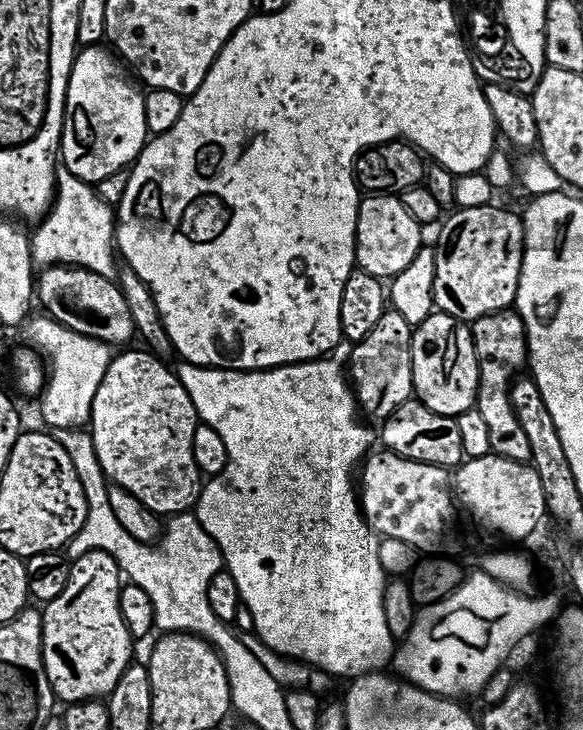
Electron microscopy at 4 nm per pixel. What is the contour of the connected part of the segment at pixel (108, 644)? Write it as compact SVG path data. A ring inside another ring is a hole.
M92 554L73 559L71 561L72 573L69 574L64 589L60 593L57 591L51 597L53 600L42 608L40 652L44 655L44 669L52 691L59 699L61 696L64 702L79 702L99 697L100 688L106 687L107 689L114 685L133 659L131 656L134 637L120 613L119 589L117 587L104 588L97 579L98 566L95 559L97 557Z

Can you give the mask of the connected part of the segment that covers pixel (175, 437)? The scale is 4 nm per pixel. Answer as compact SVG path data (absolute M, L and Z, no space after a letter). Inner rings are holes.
M120 350L113 355L112 361L108 363L106 374L102 378L102 382L98 386L98 390L94 394L90 405L90 431L92 433L92 441L94 442L94 450L98 454L98 462L102 466L105 477L115 487L125 488L127 492L138 497L140 501L152 512L161 518L169 518L176 513L189 511L200 499L200 490L202 487L202 473L200 467L194 462L194 450L192 449L192 439L194 438L194 430L198 423L196 407L190 398L190 394L186 394L186 390L182 386L179 375L175 371L172 372L164 365L165 361L161 357L149 350L143 352L124 352L128 350Z

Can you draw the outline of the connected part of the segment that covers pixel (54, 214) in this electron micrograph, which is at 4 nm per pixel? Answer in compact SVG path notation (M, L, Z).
M63 166L54 172L54 199L46 215L39 221L40 225L30 236L32 246L32 263L36 266L51 266L53 264L74 264L77 268L94 270L94 274L115 277L118 272L118 256L114 251L114 208L96 193L93 185L79 180L70 170Z

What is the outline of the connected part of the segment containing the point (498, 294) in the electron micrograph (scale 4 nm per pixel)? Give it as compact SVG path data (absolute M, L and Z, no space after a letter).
M496 202L457 207L439 225L440 241L434 244L433 305L461 322L503 313L516 302L518 278L524 257L524 217L519 211L499 208Z

